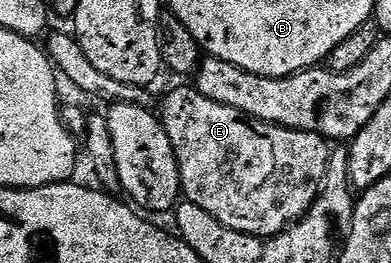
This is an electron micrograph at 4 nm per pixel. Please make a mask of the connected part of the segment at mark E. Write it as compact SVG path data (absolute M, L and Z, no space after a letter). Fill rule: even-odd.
M190 85L187 86L179 86L164 96L163 114L161 113L163 127L173 144L173 152L179 165L182 197L190 205L209 212L209 216L225 224L225 228L251 234L254 238L270 240L276 234L282 234L287 227L301 221L311 211L311 205L319 199L319 191L323 189L332 143L320 134L290 130L250 118L237 108L217 104L201 96Z

